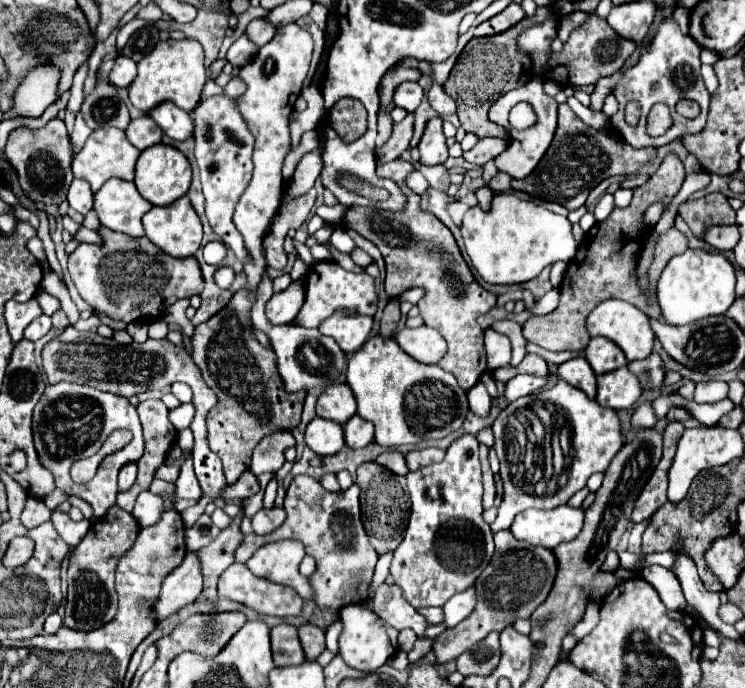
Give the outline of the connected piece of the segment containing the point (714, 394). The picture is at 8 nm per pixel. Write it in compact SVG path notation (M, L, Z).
M709 380L709 382L699 382L695 388L695 402L719 402L727 398L727 382L719 380Z

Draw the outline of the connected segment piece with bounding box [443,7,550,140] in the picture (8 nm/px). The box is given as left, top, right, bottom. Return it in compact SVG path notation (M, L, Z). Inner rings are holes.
M537 7L533 18L523 18L517 26L509 28L503 34L489 36L489 38L473 38L473 40L469 40L465 50L459 54L457 64L453 66L451 76L443 88L457 102L457 116L461 120L461 126L467 132L473 132L479 138L485 138L485 136L503 138L503 140L509 138L509 132L503 130L503 126L493 124L487 118L489 104L495 102L497 98L501 98L505 92L519 88L533 78L533 66L531 64L513 64L513 58L515 58L515 62L523 62L527 58L527 54L523 54L523 50L519 50L519 46L515 46L515 38L523 30L544 22L549 16L547 7Z

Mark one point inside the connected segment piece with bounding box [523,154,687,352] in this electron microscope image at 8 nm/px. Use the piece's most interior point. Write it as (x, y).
(608, 255)

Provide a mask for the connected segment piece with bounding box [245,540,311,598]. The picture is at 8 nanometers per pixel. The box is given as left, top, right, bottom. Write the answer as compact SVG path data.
M281 540L263 546L253 554L253 558L245 564L253 574L267 578L275 584L285 584L295 588L301 598L309 598L311 584L305 576L299 574L299 564L305 556L303 544L297 540Z

